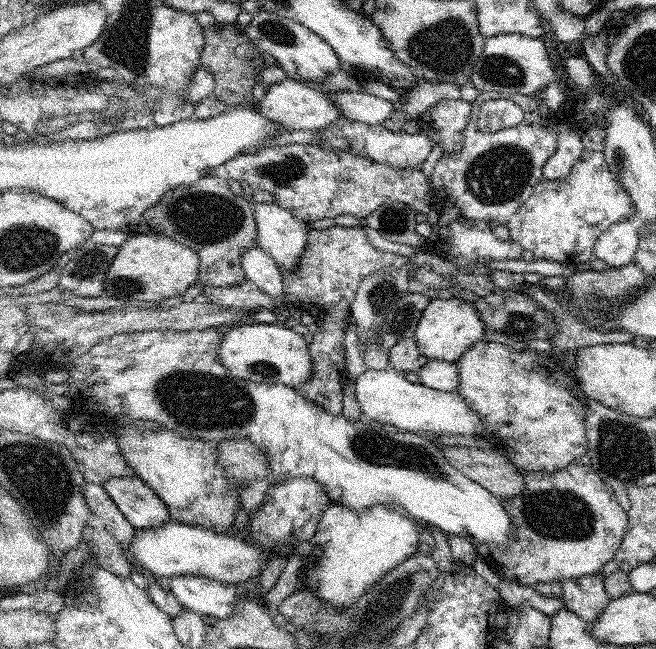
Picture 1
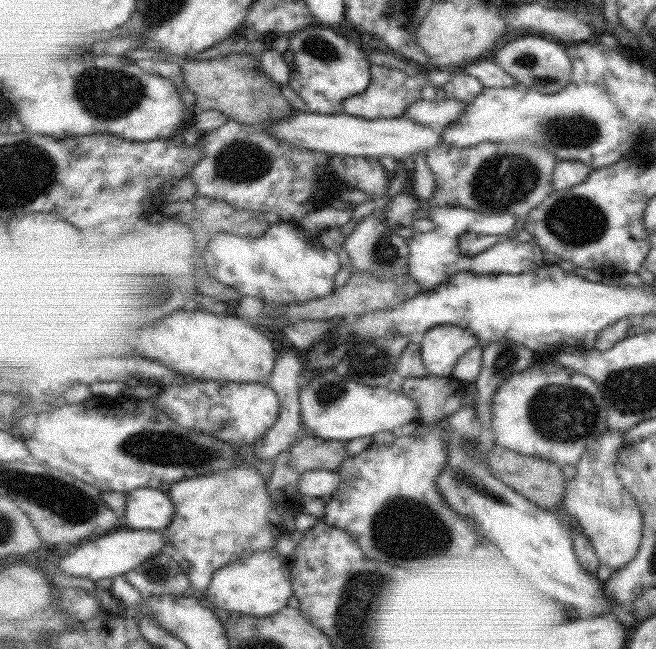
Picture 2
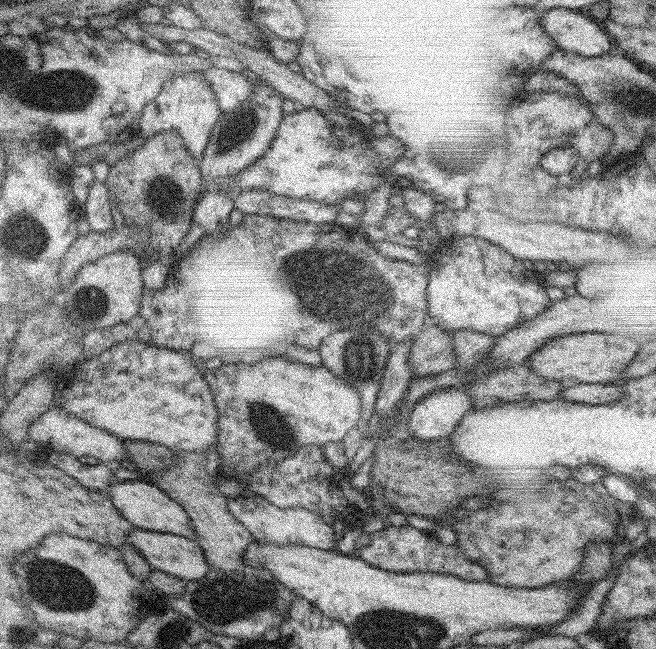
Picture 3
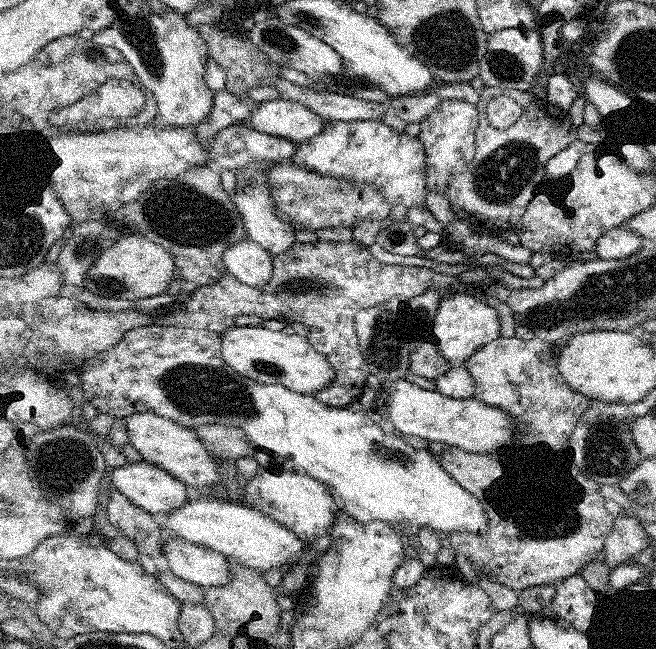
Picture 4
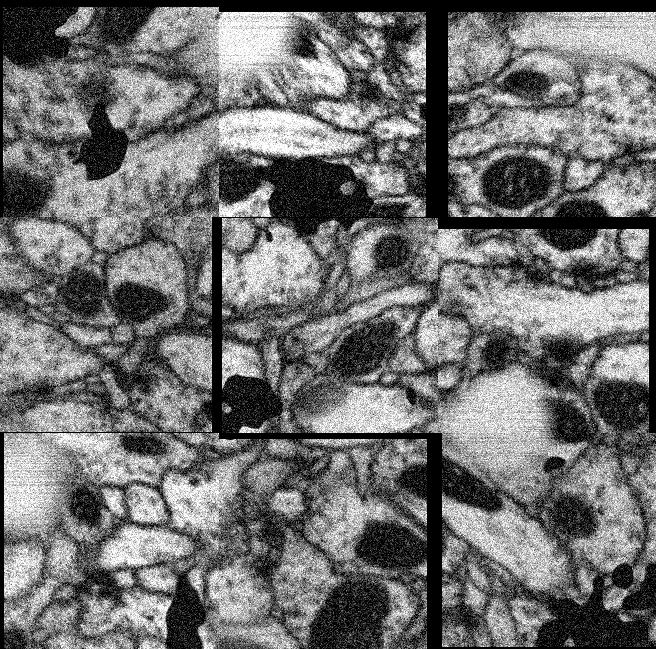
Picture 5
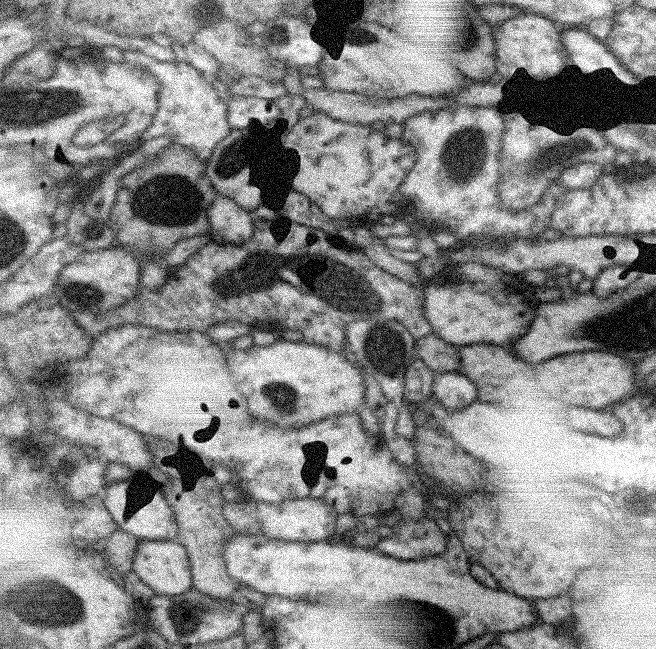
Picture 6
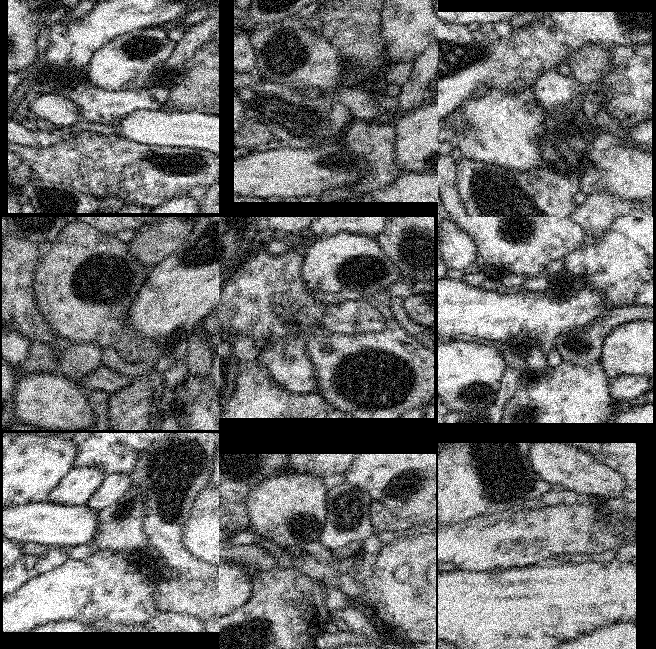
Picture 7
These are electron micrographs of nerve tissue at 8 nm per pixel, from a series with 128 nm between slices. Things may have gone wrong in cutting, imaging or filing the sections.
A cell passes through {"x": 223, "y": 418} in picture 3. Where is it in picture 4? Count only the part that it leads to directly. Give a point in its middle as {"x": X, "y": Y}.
{"x": 270, "y": 356}

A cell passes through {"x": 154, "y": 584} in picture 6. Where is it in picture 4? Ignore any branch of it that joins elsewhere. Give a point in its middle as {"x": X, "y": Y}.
{"x": 203, "y": 567}

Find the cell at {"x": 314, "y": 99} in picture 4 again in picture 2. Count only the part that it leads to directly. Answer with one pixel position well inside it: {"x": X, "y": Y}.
{"x": 441, "y": 114}

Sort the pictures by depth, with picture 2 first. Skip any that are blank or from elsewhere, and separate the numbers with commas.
2, 5, 7, 1, 4, 6, 3

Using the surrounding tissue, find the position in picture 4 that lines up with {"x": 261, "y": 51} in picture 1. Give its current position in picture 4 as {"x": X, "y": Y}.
{"x": 266, "y": 61}

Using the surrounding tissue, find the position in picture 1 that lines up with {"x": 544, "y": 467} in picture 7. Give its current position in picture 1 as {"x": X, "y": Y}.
{"x": 90, "y": 28}

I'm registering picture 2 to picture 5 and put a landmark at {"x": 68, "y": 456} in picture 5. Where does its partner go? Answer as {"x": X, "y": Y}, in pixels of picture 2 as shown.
{"x": 61, "y": 467}

